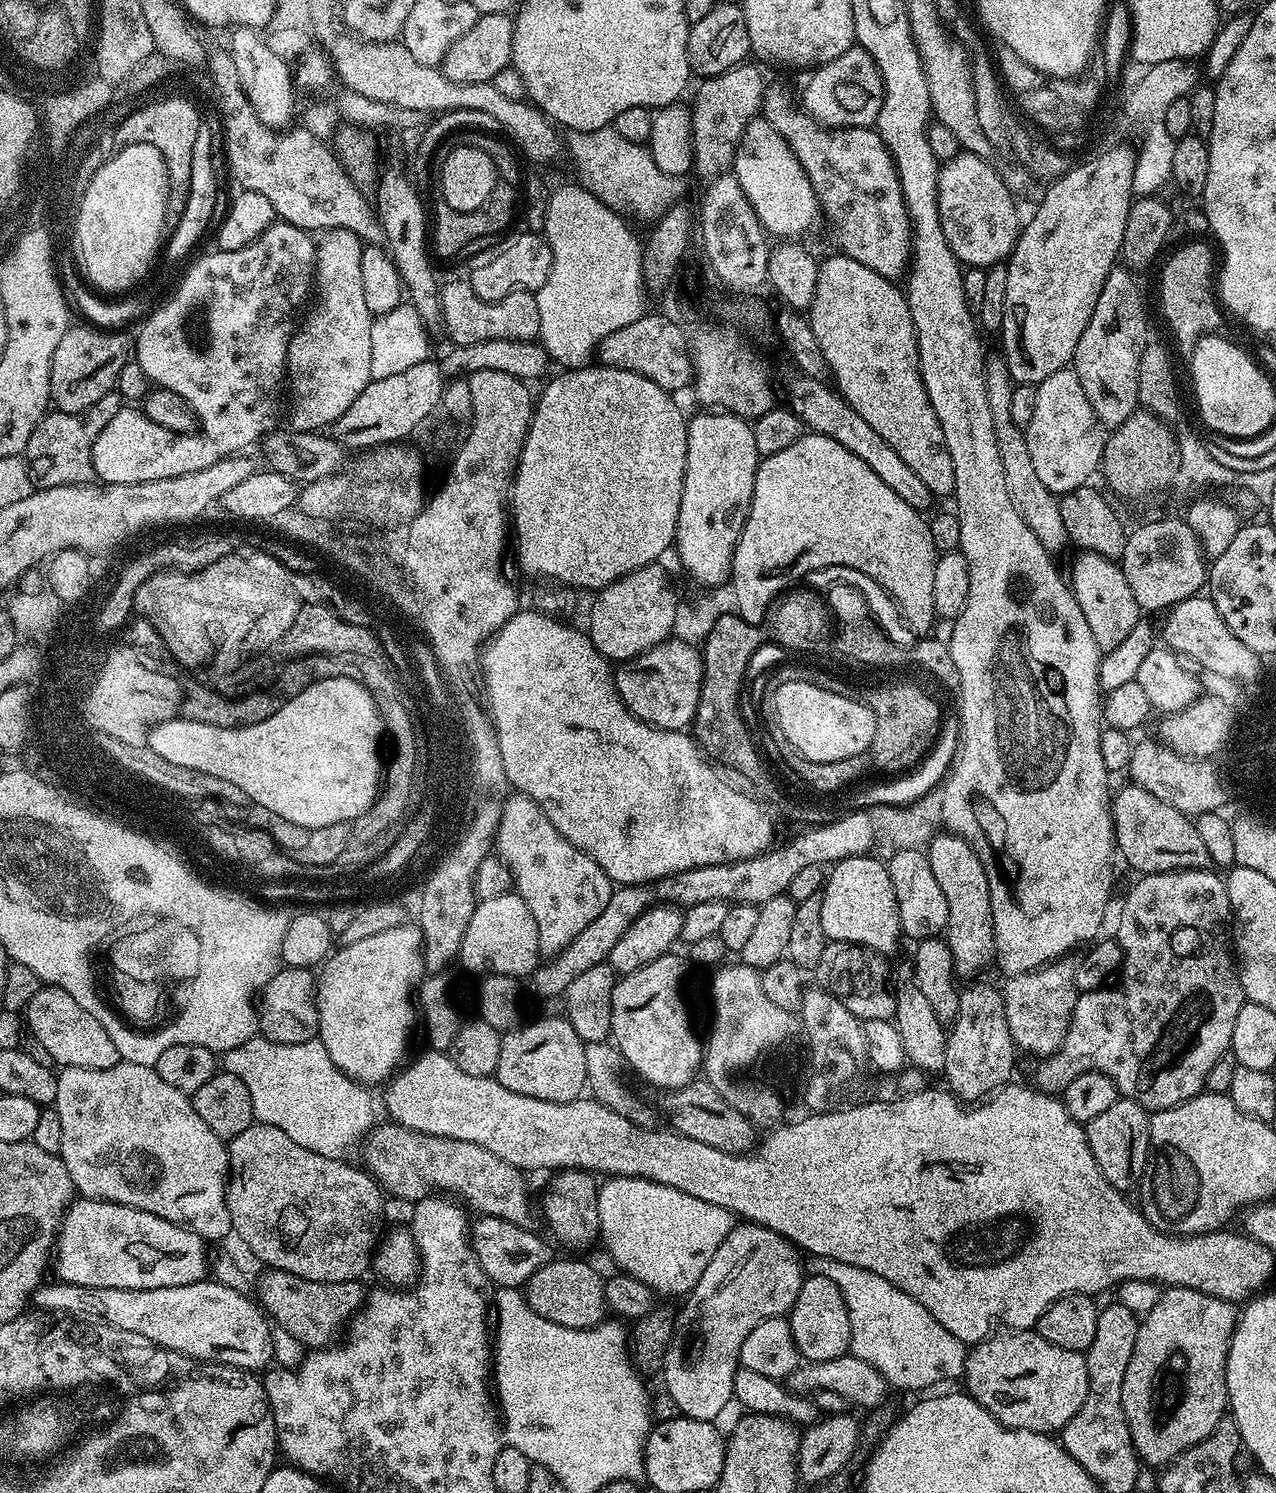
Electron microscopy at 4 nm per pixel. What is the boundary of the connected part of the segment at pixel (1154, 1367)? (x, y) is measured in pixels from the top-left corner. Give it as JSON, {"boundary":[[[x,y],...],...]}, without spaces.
{"boundary":[[[1179,1286],[1165,1287],[1159,1293],[1157,1299],[1151,1301],[1149,1308],[1152,1309],[1145,1316],[1142,1316],[1140,1320],[1138,1338],[1134,1342],[1134,1354],[1130,1358],[1130,1366],[1126,1366],[1126,1378],[1122,1378],[1122,1410],[1126,1414],[1126,1422],[1130,1426],[1132,1445],[1135,1446],[1136,1454],[1140,1457],[1141,1461],[1145,1465],[1160,1464],[1159,1466],[1167,1466],[1177,1456],[1181,1456],[1187,1448],[1207,1438],[1225,1419],[1226,1413],[1229,1411],[1228,1387],[1226,1386],[1226,1362],[1228,1361],[1228,1351],[1230,1350],[1232,1334],[1236,1331],[1238,1308],[1233,1301],[1214,1298],[1210,1294],[1202,1294],[1193,1288],[1182,1288]]]}

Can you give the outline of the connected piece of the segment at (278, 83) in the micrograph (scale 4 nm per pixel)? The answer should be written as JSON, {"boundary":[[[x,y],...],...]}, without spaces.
{"boundary":[[[237,28],[231,36],[230,51],[234,62],[237,63],[241,90],[253,107],[254,113],[270,129],[287,129],[292,124],[292,115],[296,116],[298,112],[298,93],[290,64],[264,44],[261,33],[255,28]]]}

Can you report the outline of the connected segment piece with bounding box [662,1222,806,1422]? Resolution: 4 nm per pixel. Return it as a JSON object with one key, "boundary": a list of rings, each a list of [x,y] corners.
{"boundary":[[[740,1222],[735,1228],[736,1225],[725,1235],[718,1250],[714,1250],[714,1258],[710,1258],[702,1270],[702,1278],[698,1278],[692,1291],[687,1293],[683,1301],[684,1309],[681,1307],[677,1311],[676,1333],[672,1335],[664,1359],[663,1387],[670,1398],[678,1402],[680,1414],[695,1420],[719,1421],[724,1407],[733,1403],[734,1374],[740,1367],[742,1342],[746,1342],[750,1330],[754,1330],[758,1322],[766,1322],[766,1318],[775,1316],[787,1316],[791,1312],[806,1275],[806,1269],[800,1265],[801,1253],[785,1236],[779,1236],[763,1224],[751,1222]]]}

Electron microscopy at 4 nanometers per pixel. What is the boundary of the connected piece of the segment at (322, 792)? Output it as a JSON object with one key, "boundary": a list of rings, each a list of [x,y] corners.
{"boundary":[[[332,677],[326,678],[321,683],[311,685],[307,691],[298,694],[292,700],[288,700],[284,708],[277,708],[275,712],[278,716],[277,720],[273,720],[271,726],[264,724],[246,725],[242,730],[222,730],[218,724],[200,724],[195,722],[169,722],[158,725],[148,735],[147,747],[156,755],[160,755],[168,763],[181,764],[186,768],[200,768],[211,770],[216,778],[225,778],[226,772],[220,768],[252,768],[252,772],[256,776],[272,776],[272,784],[248,784],[244,788],[244,792],[249,801],[254,804],[261,804],[270,810],[274,810],[274,814],[282,814],[282,818],[286,818],[286,822],[294,822],[298,826],[315,830],[322,827],[328,827],[340,821],[351,822],[357,820],[361,814],[372,805],[374,797],[377,795],[378,789],[382,784],[382,760],[380,764],[380,732],[382,736],[382,719],[380,712],[374,706],[372,693],[367,691],[363,683],[357,682],[350,677]]]}

